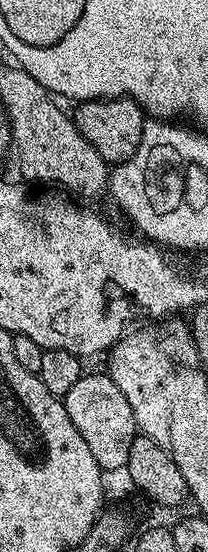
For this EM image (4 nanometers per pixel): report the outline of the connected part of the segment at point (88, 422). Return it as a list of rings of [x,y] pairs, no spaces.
[[[82,373],[75,386],[63,396],[63,402],[67,409],[67,417],[79,429],[83,441],[87,441],[87,449],[102,469],[102,472],[121,471],[127,465],[127,456],[131,454],[131,441],[135,441],[138,435],[135,413],[127,397],[123,397],[119,385],[108,373],[101,375],[89,375]]]

